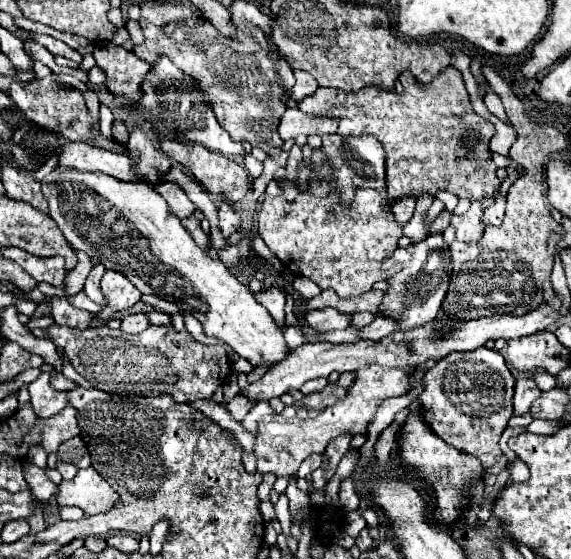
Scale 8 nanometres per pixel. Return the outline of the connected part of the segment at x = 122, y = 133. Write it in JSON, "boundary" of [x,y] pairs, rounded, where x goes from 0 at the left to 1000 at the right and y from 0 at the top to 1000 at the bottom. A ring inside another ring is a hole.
{"boundary":[[[201,215],[196,224],[196,240],[201,250],[210,258],[221,258],[226,249],[226,238],[219,222],[210,215]]]}

